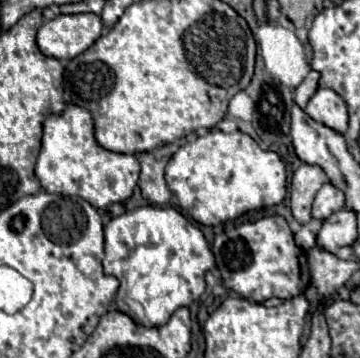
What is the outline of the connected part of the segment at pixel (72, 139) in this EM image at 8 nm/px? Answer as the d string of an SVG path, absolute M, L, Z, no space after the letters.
M67 104L61 114L49 114L43 124L43 146L35 174L47 192L79 196L95 208L107 208L113 202L131 198L139 180L139 162L133 154L117 154L99 146L91 112L77 104Z

